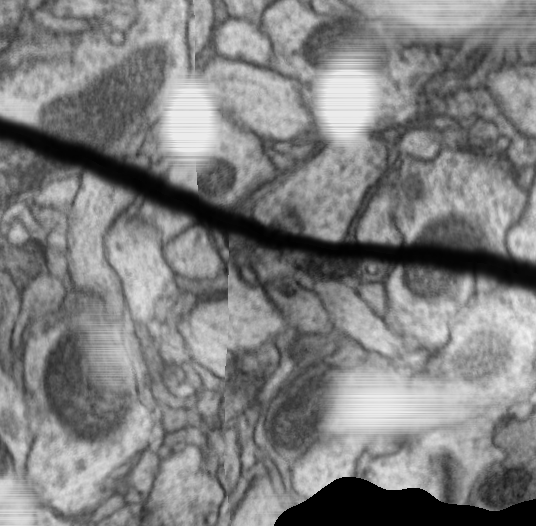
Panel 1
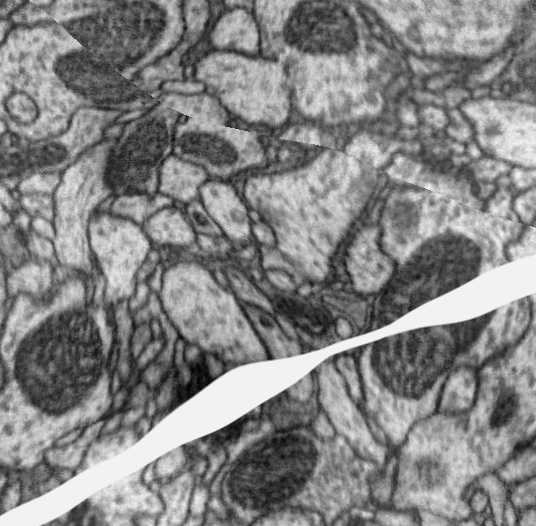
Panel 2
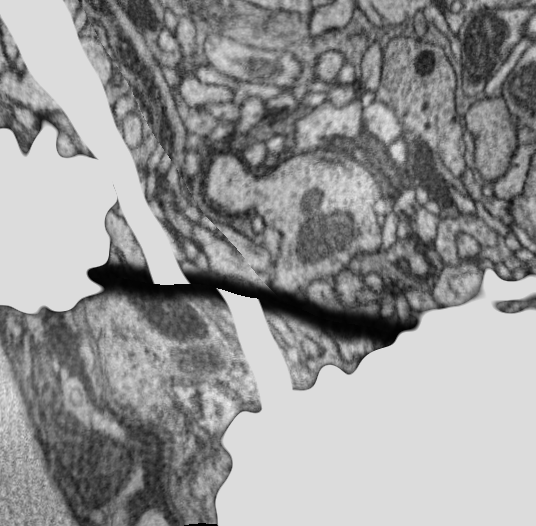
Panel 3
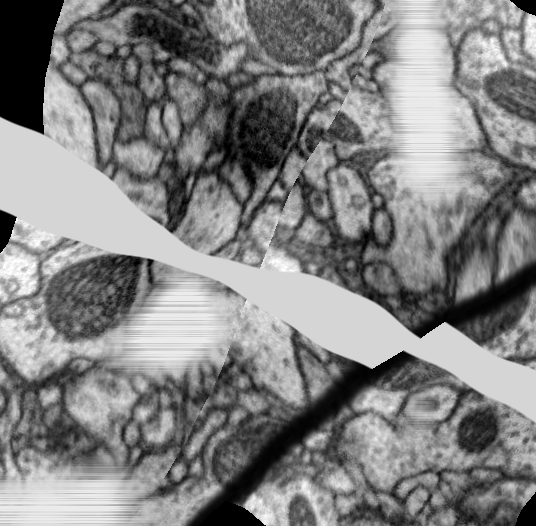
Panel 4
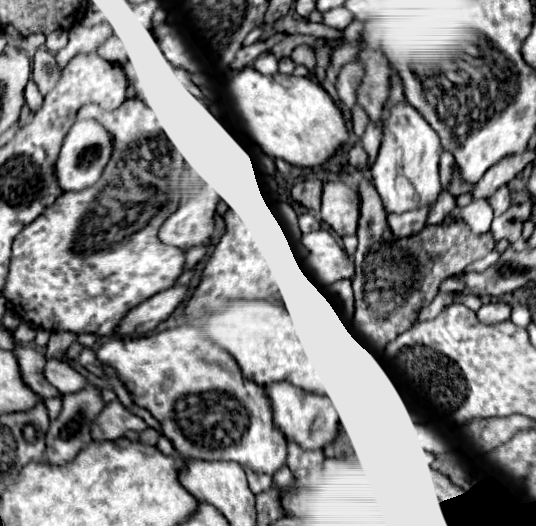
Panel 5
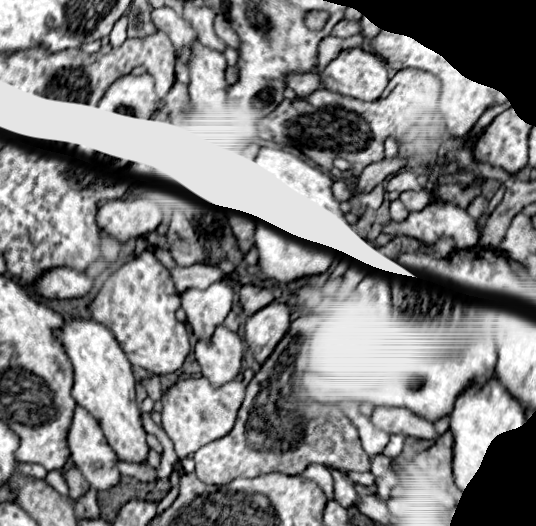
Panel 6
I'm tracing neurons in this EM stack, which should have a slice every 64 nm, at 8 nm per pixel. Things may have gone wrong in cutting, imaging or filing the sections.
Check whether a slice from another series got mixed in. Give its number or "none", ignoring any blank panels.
3

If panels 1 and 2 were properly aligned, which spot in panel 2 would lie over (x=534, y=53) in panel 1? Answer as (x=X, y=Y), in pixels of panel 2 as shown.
(x=507, y=89)

